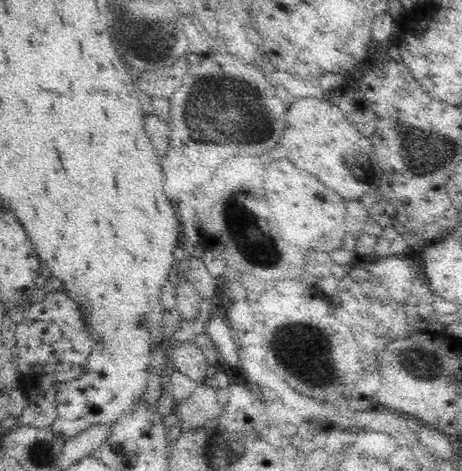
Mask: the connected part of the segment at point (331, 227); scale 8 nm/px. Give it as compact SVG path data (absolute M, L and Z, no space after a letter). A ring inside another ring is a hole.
M280 159L280 161L272 161L268 167L266 167L266 173L264 173L264 193L265 197L268 197L268 205L272 207L270 211L280 217L276 217L279 222L284 225L287 233L287 239L290 239L290 243L296 246L297 250L301 253L307 251L329 251L332 255L340 255L342 252L341 241L343 234L346 231L345 221L345 203L334 190L330 189L326 185L322 185L320 180L314 179L310 173L302 171L297 167L294 167L293 163L290 163L288 159Z

